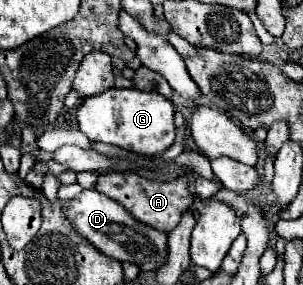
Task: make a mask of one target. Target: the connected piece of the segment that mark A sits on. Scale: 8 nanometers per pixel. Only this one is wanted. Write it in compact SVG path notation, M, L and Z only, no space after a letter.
M103 173L99 175L95 189L121 203L141 223L151 225L159 231L173 231L183 211L195 201L193 193L189 191L189 179L185 175L173 181L159 181L159 179L145 179L139 173Z

